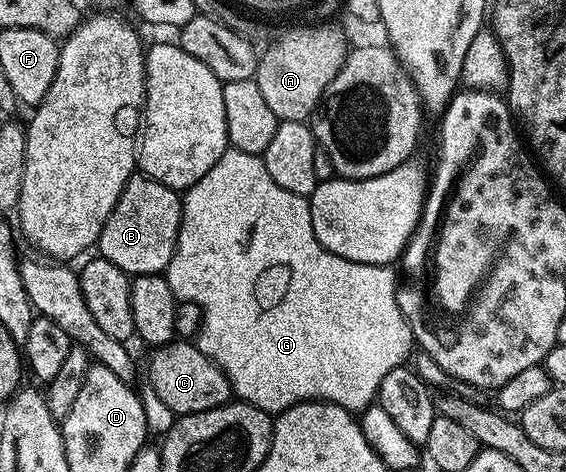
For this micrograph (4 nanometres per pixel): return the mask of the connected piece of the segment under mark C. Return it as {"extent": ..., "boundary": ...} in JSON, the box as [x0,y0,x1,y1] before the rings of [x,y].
{"extent":[148,340,234,415],"boundary":[[[174,340],[166,346],[156,347],[149,362],[148,385],[153,386],[159,398],[173,410],[174,415],[207,412],[216,406],[224,406],[234,397],[229,378],[192,341]]]}

